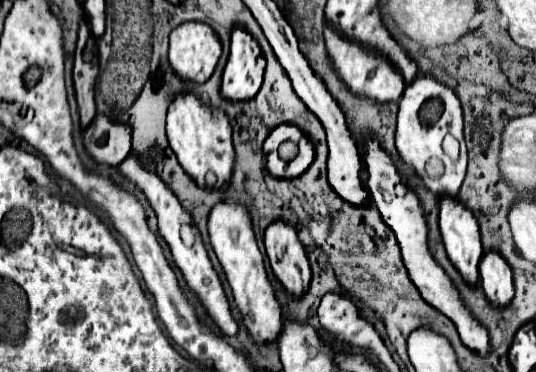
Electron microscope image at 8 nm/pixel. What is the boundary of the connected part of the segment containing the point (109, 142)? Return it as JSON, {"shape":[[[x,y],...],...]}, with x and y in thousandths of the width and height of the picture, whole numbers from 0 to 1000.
{"shape":[[[177,315],[174,331],[155,358],[155,395],[159,395],[159,411],[181,444],[218,449],[241,417],[241,406],[244,406],[244,347],[241,347],[241,336],[207,331],[200,315]]]}

